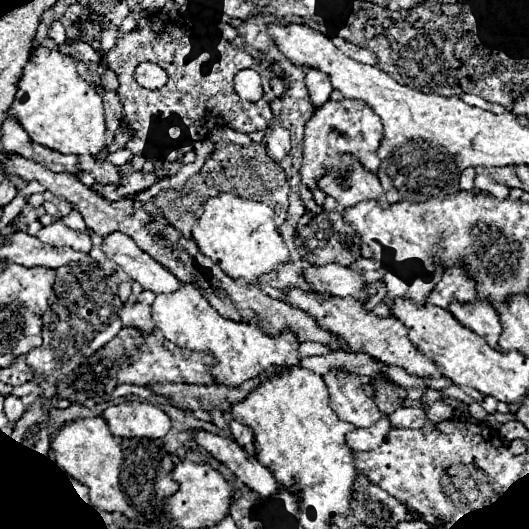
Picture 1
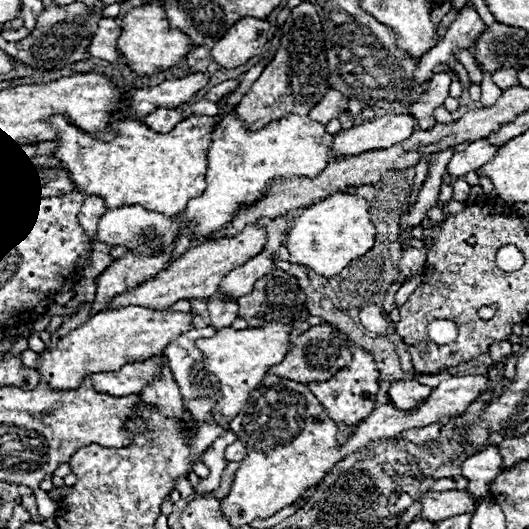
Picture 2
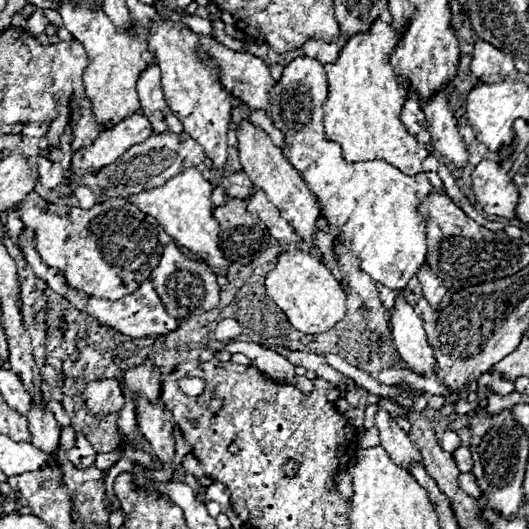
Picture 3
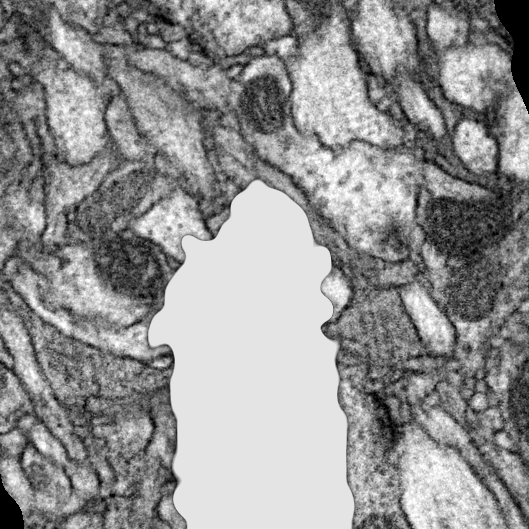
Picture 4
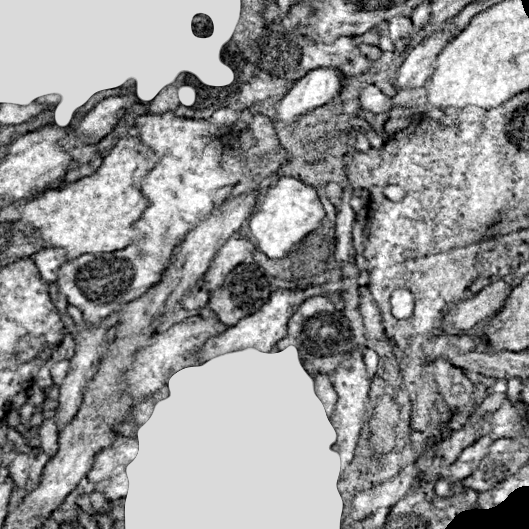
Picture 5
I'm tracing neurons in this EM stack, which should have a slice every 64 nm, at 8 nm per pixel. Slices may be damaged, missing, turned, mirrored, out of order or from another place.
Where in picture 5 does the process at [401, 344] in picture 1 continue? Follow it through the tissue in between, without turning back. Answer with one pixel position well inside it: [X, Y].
[202, 245]

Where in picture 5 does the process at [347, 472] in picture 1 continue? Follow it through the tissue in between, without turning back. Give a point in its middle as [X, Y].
[99, 214]

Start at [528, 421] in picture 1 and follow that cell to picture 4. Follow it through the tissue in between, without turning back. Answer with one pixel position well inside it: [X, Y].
[87, 9]

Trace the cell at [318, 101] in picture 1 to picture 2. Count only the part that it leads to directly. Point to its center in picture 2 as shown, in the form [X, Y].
[406, 395]

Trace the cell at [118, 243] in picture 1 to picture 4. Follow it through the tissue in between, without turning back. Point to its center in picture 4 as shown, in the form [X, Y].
[434, 331]

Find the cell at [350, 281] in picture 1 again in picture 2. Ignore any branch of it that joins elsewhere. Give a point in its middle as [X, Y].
[241, 282]

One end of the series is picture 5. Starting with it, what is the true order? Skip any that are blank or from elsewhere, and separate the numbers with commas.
5, 4, 3, 2, 1

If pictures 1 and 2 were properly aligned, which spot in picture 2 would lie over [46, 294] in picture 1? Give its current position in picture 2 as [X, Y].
[395, 44]

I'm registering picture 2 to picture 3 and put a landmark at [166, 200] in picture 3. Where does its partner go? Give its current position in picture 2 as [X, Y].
[237, 372]

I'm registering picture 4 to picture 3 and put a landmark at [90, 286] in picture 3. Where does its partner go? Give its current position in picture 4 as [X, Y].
[97, 320]

